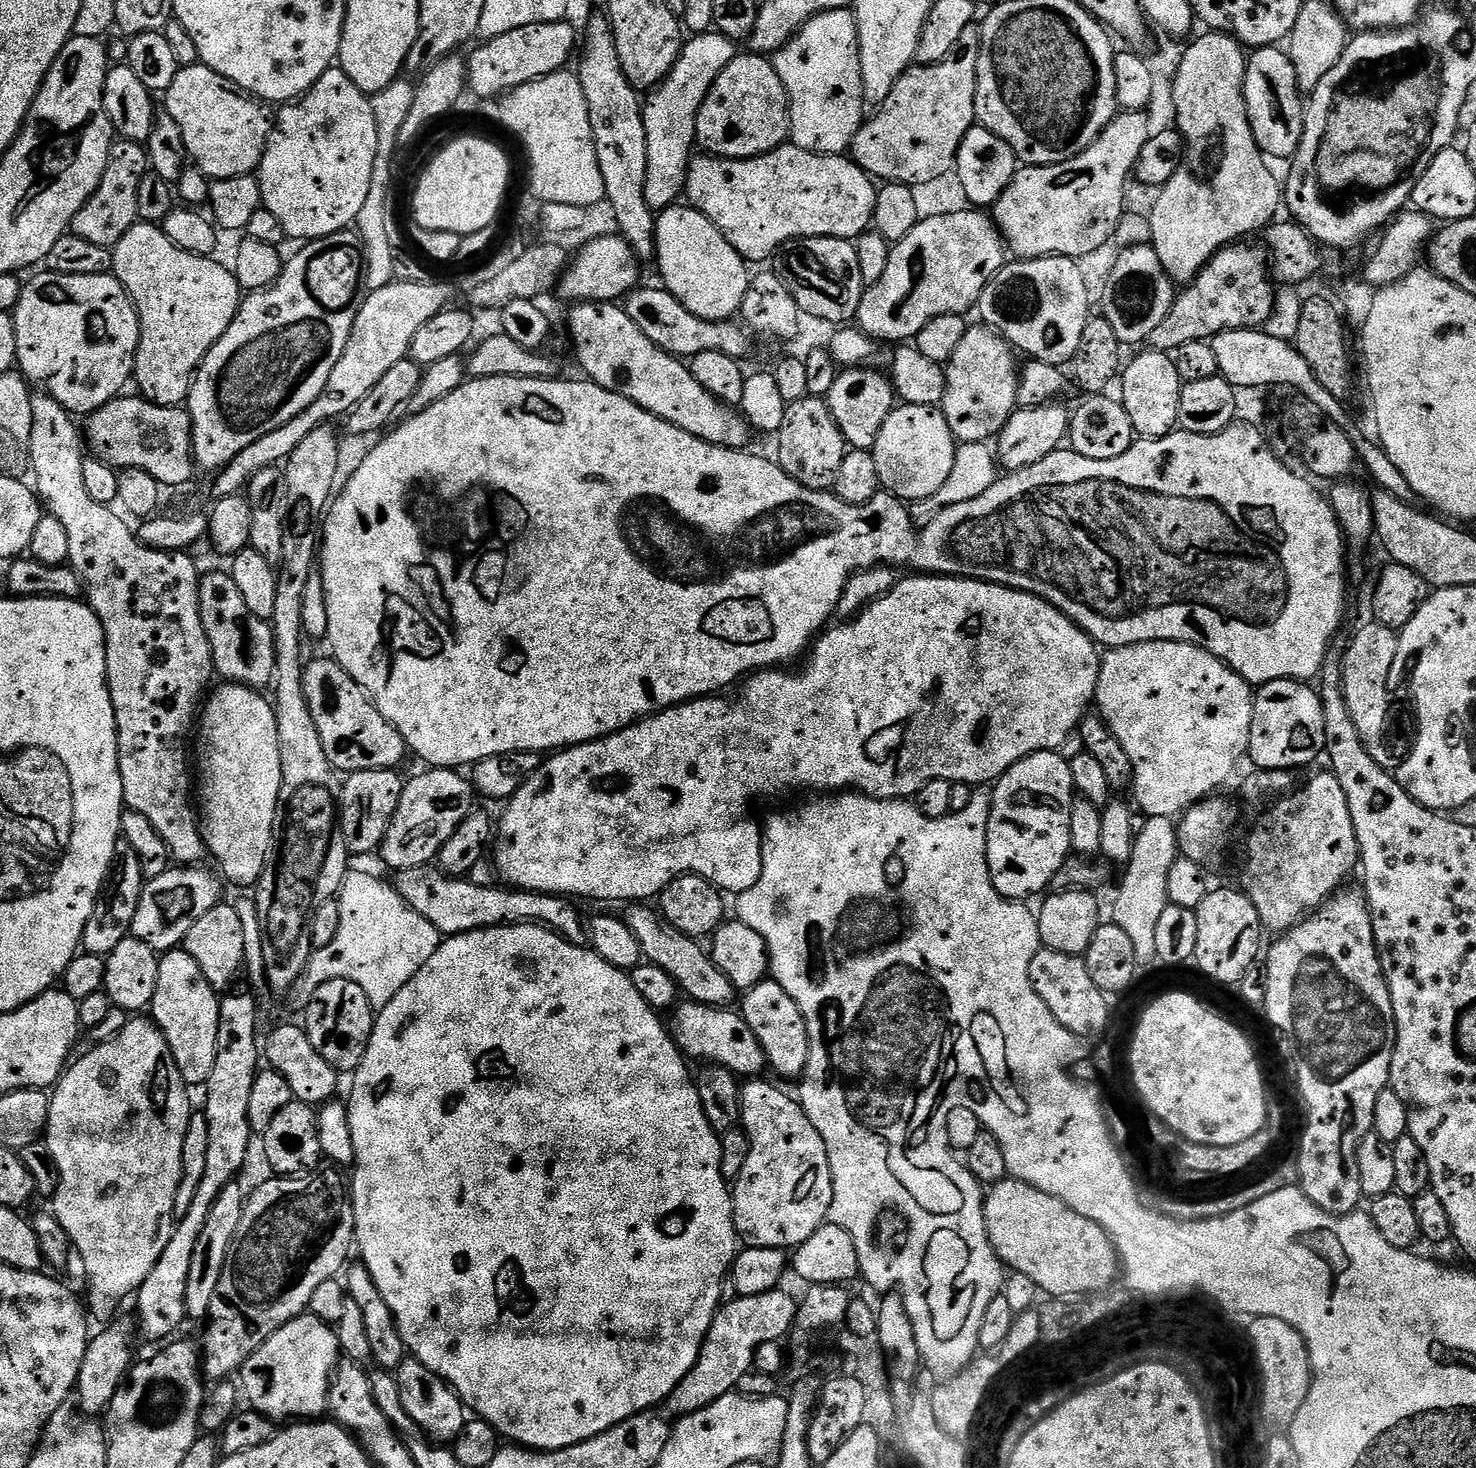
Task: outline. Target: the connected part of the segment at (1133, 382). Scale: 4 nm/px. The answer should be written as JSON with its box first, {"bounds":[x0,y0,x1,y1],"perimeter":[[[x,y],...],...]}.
{"bounds":[1118,350,1182,438],"perimeter":[[[1144,350],[1141,356],[1125,363],[1118,380],[1119,395],[1126,414],[1130,414],[1133,433],[1140,438],[1168,436],[1178,424],[1178,402],[1182,381],[1178,370],[1174,370],[1171,355],[1166,352]]]}

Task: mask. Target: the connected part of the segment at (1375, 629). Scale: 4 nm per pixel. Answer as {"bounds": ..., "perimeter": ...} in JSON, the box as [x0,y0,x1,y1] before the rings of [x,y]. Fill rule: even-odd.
{"bounds":[1342,622,1400,770],"perimeter":[[[1377,622],[1369,623],[1365,628],[1358,629],[1356,637],[1346,644],[1342,661],[1346,706],[1350,706],[1350,718],[1354,718],[1354,726],[1358,726],[1358,734],[1370,758],[1374,758],[1378,766],[1392,770],[1397,767],[1398,760],[1388,753],[1384,745],[1384,731],[1388,728],[1388,679],[1394,676],[1392,667],[1398,654],[1400,637],[1397,629]]]}

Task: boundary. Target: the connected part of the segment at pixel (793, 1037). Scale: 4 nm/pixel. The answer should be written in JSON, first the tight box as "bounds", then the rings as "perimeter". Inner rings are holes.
{"bounds":[742,978,808,1080],"perimeter":[[[765,978],[758,986],[747,989],[743,996],[742,1015],[762,1046],[768,1068],[788,1080],[803,1077],[808,1061],[808,1035],[802,1010],[798,1010],[794,998],[790,998],[790,994],[786,994],[786,990],[782,990],[782,986],[771,978]]]}

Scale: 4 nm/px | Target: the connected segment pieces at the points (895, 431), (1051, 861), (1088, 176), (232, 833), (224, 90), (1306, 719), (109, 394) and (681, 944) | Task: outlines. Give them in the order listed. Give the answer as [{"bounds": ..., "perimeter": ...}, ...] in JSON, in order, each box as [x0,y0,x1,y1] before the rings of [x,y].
[{"bounds":[870,403,957,502],"perimeter":[[[901,403],[893,408],[882,430],[878,430],[878,438],[870,451],[874,466],[878,466],[878,478],[883,491],[895,496],[897,500],[923,502],[942,490],[942,482],[950,478],[957,447],[950,426],[939,407]]]},{"bounds":[986,750,1074,902],"perimeter":[[[1056,750],[1047,752],[1035,752],[1032,756],[1022,758],[1012,769],[1005,772],[999,780],[995,781],[992,793],[992,809],[990,810],[990,822],[988,823],[988,841],[986,842],[986,854],[988,855],[988,869],[994,890],[998,894],[1005,896],[1007,900],[1017,902],[1027,901],[1027,896],[1036,896],[1043,888],[1047,889],[1051,885],[1052,879],[1062,870],[1062,866],[1069,863],[1070,853],[1072,852],[1072,843],[1070,842],[1070,810],[1074,799],[1074,789],[1072,787],[1072,775],[1070,774],[1070,763],[1067,759],[1060,757],[1061,753]]]},{"bounds":[990,111,1150,260],"perimeter":[[[1117,111],[1106,130],[1102,130],[1102,134],[1098,134],[1096,141],[1086,150],[1082,150],[1082,154],[1066,162],[1024,166],[1017,171],[990,212],[1004,238],[1007,251],[1013,257],[1022,260],[1037,260],[1043,256],[1077,258],[1103,249],[1113,239],[1119,220],[1126,211],[1124,183],[1128,176],[1130,180],[1133,175],[1138,154],[1142,154],[1142,146],[1146,146],[1150,135],[1148,115],[1147,111]]]},{"bounds":[198,682,282,890],"perimeter":[[[224,682],[219,686],[221,688],[212,697],[209,695],[203,701],[202,711],[198,716],[198,732],[200,728],[198,816],[202,821],[208,856],[216,859],[215,867],[219,875],[229,885],[238,884],[244,888],[242,890],[246,890],[259,883],[268,853],[272,848],[273,824],[282,778],[281,755],[278,751],[278,722],[273,701],[269,697],[267,700],[263,691],[231,682]]]},{"bounds":[166,63,274,181],"perimeter":[[[198,63],[180,69],[172,85],[168,87],[166,99],[168,99],[166,111],[170,118],[174,118],[174,122],[178,122],[178,130],[182,130],[182,138],[186,142],[191,163],[201,168],[209,181],[251,176],[259,169],[260,159],[272,133],[274,116],[271,111],[268,113],[264,109],[267,107],[255,96],[248,95],[234,82],[222,78],[222,74],[210,70],[205,64]]]},{"bounds":[1246,680,1326,770],"perimeter":[[[1275,680],[1255,689],[1246,756],[1249,761],[1253,760],[1256,768],[1304,770],[1307,764],[1321,759],[1325,738],[1326,722],[1322,714],[1320,693],[1311,683]]]},{"bounds":[12,270,140,414],"perimeter":[[[47,270],[41,271],[41,276],[36,276],[32,281],[25,283],[20,289],[20,300],[12,312],[14,322],[14,334],[18,338],[18,350],[16,351],[16,362],[18,371],[23,374],[25,380],[33,385],[44,384],[43,391],[52,396],[63,408],[73,414],[91,414],[98,411],[106,402],[116,399],[122,384],[134,376],[136,366],[136,352],[140,348],[140,315],[132,305],[128,292],[120,285],[115,275],[106,276],[67,276]]]},{"bounds":[626,902,738,1009],"perimeter":[[[644,902],[633,903],[629,907],[632,909],[629,910],[628,916],[626,915],[626,923],[630,926],[634,938],[638,938],[640,943],[643,959],[647,963],[661,967],[666,974],[672,976],[679,991],[689,1001],[705,1004],[707,1008],[727,1009],[731,1005],[728,1003],[735,996],[737,999],[738,996],[738,989],[730,982],[730,978],[726,978],[726,974],[722,974],[722,970],[718,970],[711,955],[705,949],[703,952],[696,945],[699,943],[693,937],[674,930],[674,926],[670,926],[670,922],[666,922],[659,911],[652,909],[651,912],[648,907],[649,905]]]}]

